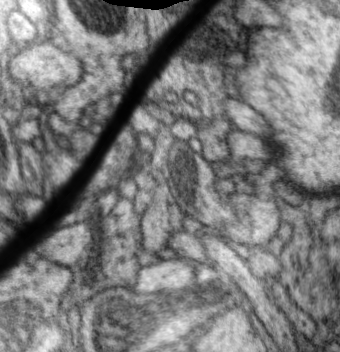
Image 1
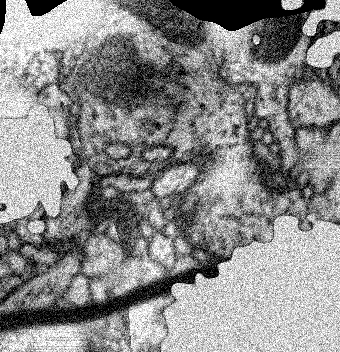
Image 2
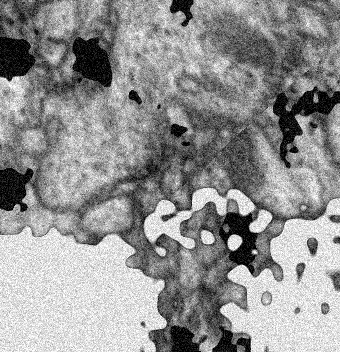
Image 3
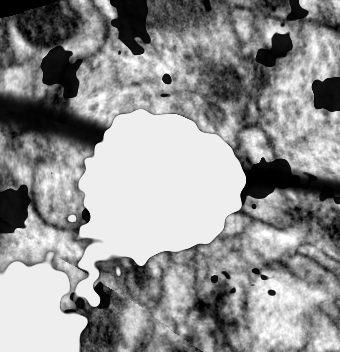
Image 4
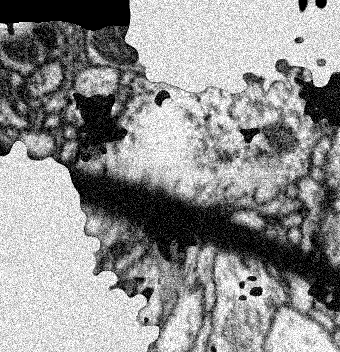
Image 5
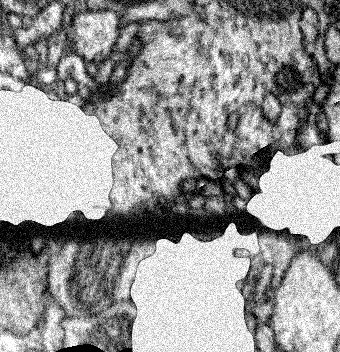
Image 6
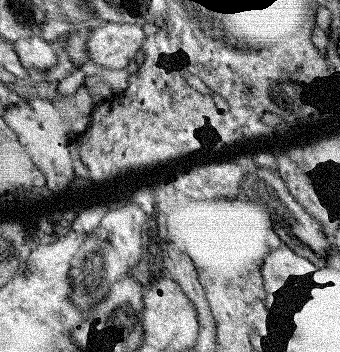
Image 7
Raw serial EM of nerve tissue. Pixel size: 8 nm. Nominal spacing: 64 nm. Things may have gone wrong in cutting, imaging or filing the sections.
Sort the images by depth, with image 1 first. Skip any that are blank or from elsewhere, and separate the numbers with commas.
1, 2, 3, 4, 6, 5, 7

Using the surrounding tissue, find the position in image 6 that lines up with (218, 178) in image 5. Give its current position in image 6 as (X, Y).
(225, 144)

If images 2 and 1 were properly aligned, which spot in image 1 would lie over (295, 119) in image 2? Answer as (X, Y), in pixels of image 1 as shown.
(71, 79)

